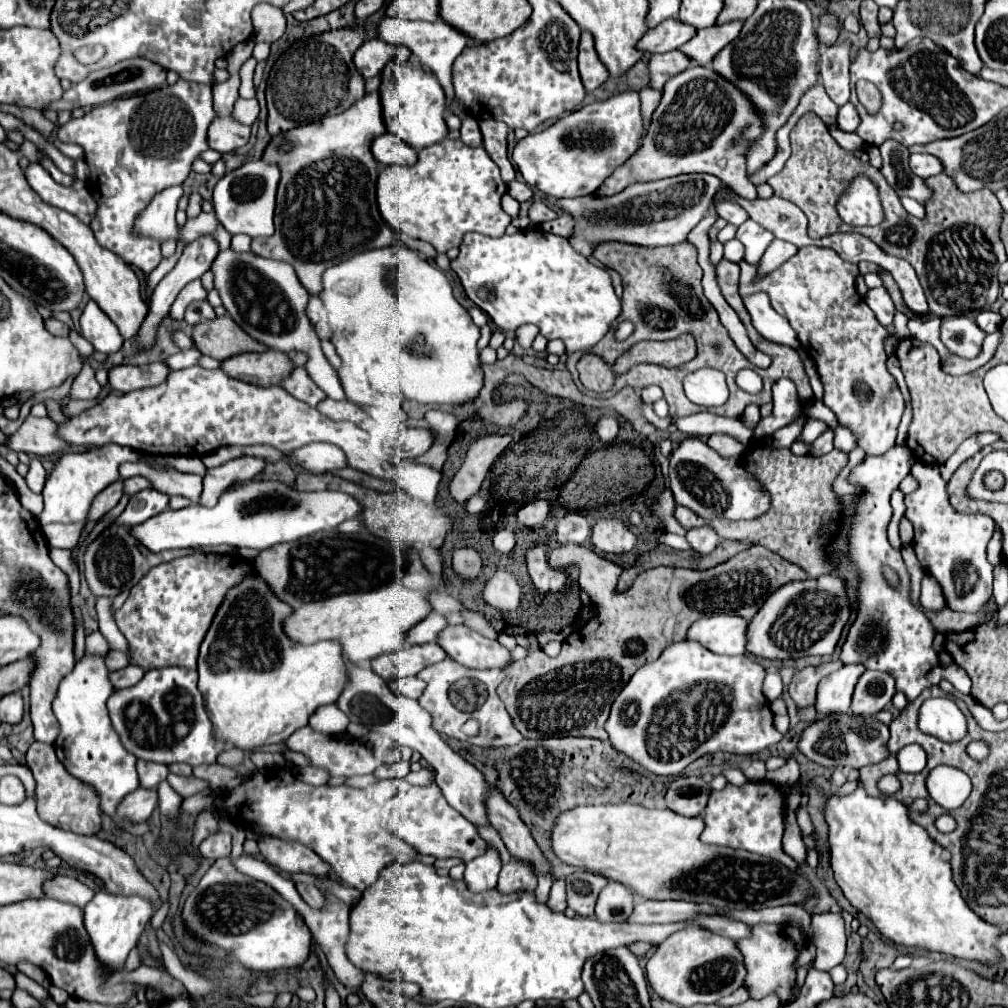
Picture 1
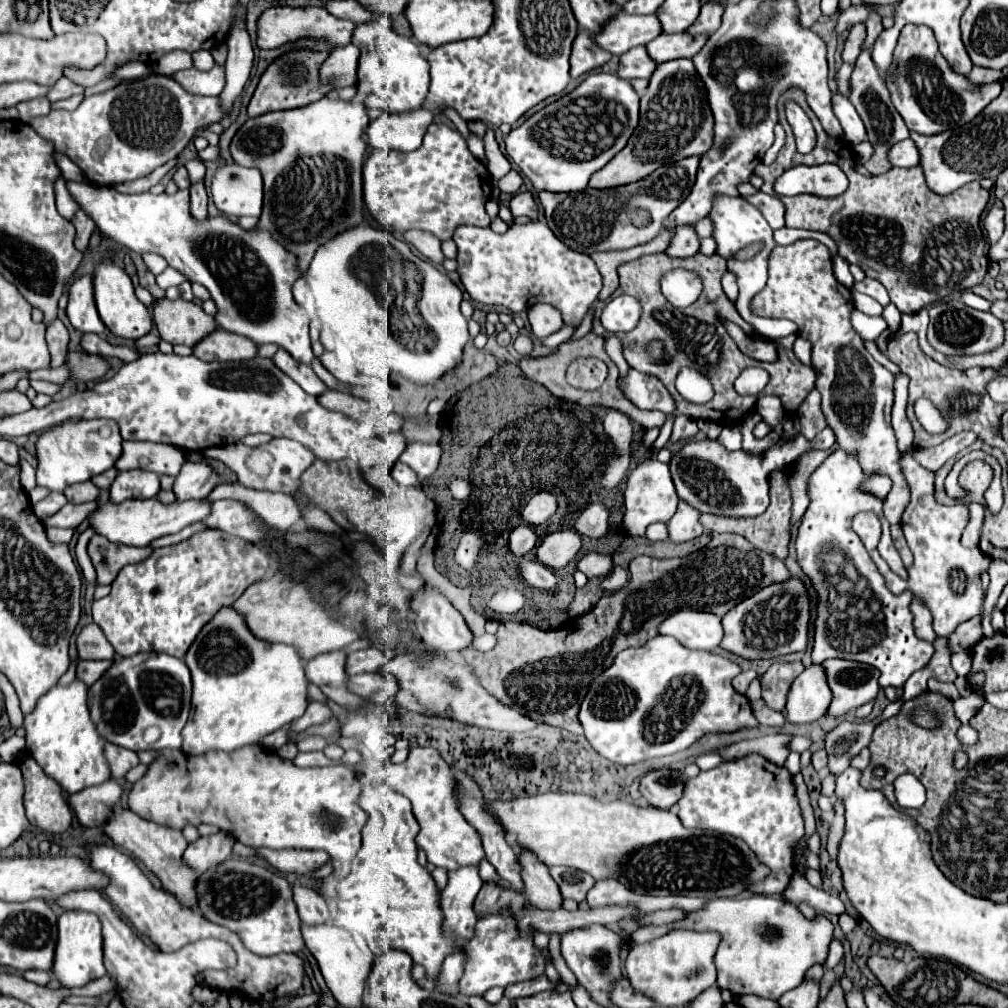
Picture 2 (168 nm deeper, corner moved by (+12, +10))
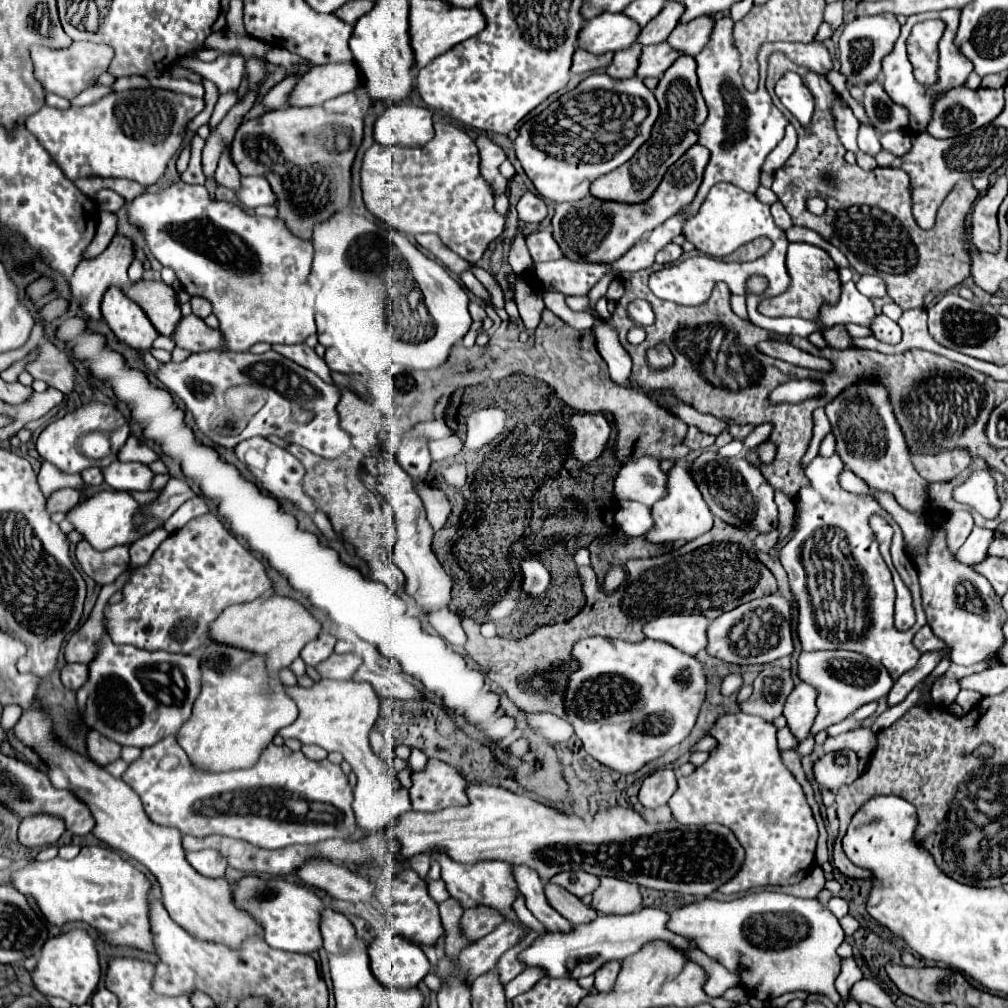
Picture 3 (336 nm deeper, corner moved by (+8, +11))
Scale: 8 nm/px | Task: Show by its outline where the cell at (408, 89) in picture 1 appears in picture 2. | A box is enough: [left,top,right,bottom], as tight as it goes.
[351,15,429,113]

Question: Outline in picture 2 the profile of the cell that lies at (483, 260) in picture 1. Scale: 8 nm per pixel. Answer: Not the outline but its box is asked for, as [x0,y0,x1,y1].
[453,221,601,327]

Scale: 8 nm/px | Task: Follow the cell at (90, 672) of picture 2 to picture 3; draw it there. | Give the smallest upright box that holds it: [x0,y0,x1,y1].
[61,664,89,690]

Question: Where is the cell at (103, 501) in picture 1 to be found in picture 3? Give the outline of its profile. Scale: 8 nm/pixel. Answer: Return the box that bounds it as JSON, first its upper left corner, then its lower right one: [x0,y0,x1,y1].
[47,488,79,512]

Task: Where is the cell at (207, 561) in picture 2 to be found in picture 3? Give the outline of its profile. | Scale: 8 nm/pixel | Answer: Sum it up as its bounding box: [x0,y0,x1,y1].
[105,514,271,654]

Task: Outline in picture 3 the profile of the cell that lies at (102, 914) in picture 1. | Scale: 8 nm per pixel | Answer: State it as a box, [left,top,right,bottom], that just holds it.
[31,926,101,1006]

